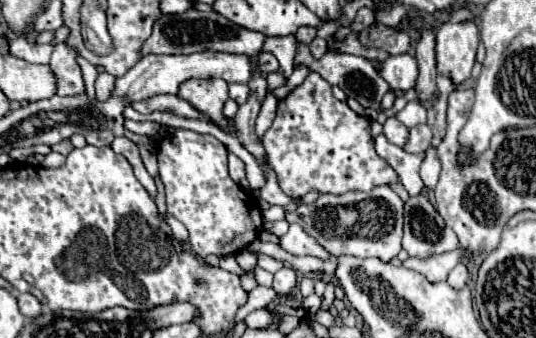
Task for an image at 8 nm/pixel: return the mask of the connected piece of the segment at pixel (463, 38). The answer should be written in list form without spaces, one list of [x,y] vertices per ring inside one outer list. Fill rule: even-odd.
[[[473,19],[463,23],[443,23],[437,31],[437,71],[463,83],[471,77],[475,51],[479,45],[479,27]]]

